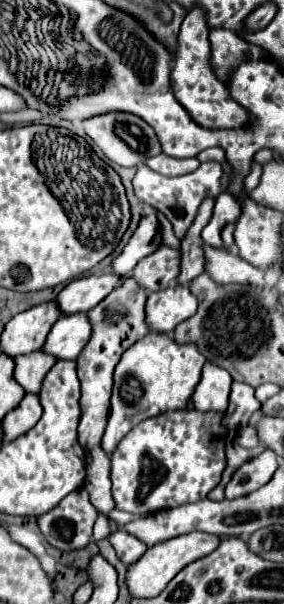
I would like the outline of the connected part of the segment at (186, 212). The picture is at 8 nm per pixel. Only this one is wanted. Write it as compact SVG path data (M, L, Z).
M218 161L202 163L194 173L184 175L184 177L164 177L160 173L154 173L146 165L142 165L142 167L138 167L138 173L136 173L132 185L134 185L136 197L142 199L146 205L162 211L170 219L170 223L174 225L176 237L182 239L186 229L190 227L192 219L196 217L196 211L202 203L202 197L204 195L218 197L218 193L220 193L220 175L222 175L222 167L220 167Z

